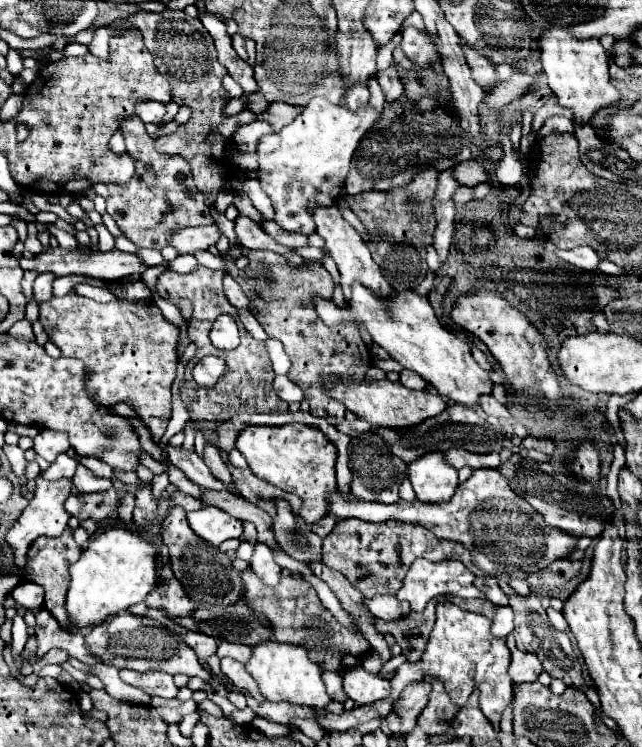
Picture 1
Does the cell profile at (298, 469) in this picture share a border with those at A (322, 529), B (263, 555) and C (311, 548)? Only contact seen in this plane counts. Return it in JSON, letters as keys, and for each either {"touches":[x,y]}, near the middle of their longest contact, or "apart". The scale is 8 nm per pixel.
{"A":{"touches":[319,519]},"B":"apart","C":{"touches":[303,519]}}

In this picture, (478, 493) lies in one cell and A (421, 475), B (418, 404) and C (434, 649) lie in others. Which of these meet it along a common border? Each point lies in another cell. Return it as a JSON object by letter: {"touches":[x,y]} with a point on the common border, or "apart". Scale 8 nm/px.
{"A":{"touches":[439,502]},"B":"apart","C":"apart"}

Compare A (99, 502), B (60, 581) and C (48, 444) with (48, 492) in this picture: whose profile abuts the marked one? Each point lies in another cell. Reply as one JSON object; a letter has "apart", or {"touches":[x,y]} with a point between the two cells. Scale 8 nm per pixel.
{"A":{"touches":[65,507]},"B":{"touches":[35,541]},"C":"apart"}

